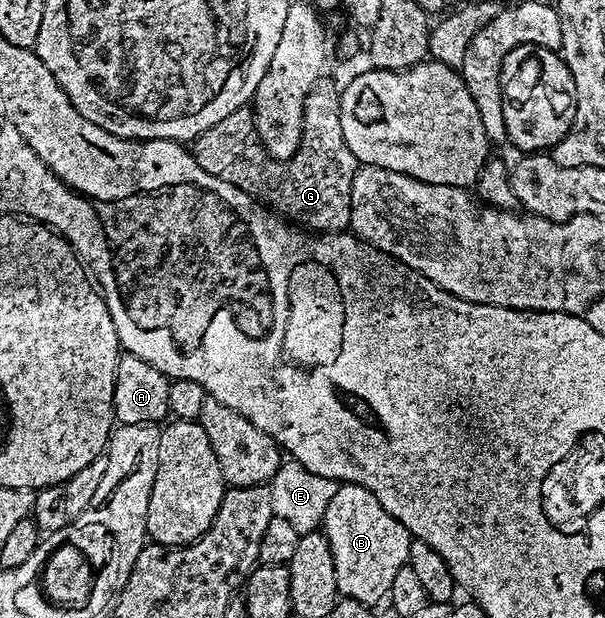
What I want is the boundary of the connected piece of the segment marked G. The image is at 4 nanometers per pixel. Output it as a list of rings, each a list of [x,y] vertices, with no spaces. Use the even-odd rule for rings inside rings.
[[[244,108],[217,120],[213,128],[194,139],[193,157],[209,176],[244,190],[274,213],[308,226],[311,232],[337,234],[350,227],[353,176],[361,163],[345,144],[341,114],[303,114],[303,135],[297,152],[288,162],[278,162],[259,145],[252,111]]]

